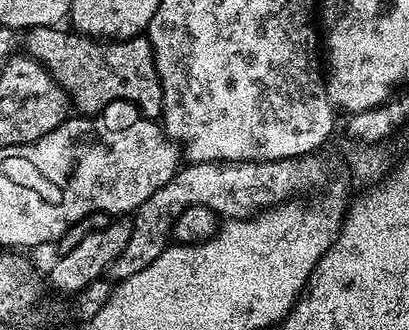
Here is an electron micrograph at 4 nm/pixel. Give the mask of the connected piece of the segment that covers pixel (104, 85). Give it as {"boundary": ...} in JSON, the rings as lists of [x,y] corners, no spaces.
{"boundary":[[[38,26],[27,29],[22,44],[27,55],[39,62],[68,95],[71,107],[88,118],[101,115],[103,108],[115,100],[129,100],[141,108],[147,119],[159,121],[162,110],[162,86],[154,62],[154,50],[147,35],[132,36],[129,40],[105,42],[100,38],[82,36],[75,30],[63,32],[63,27]]]}

